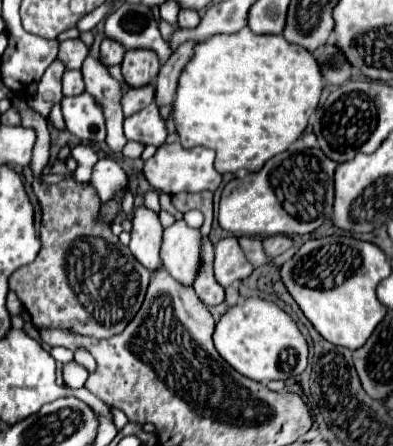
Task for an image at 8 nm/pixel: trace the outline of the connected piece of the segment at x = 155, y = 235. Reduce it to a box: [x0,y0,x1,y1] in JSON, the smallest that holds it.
[129,205,163,273]

